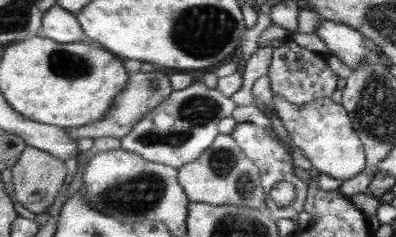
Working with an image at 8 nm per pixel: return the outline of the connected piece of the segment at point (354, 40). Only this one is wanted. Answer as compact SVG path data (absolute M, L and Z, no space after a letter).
M320 21L316 34L325 42L330 54L335 55L352 70L365 61L368 49L364 35L348 25L335 21Z

